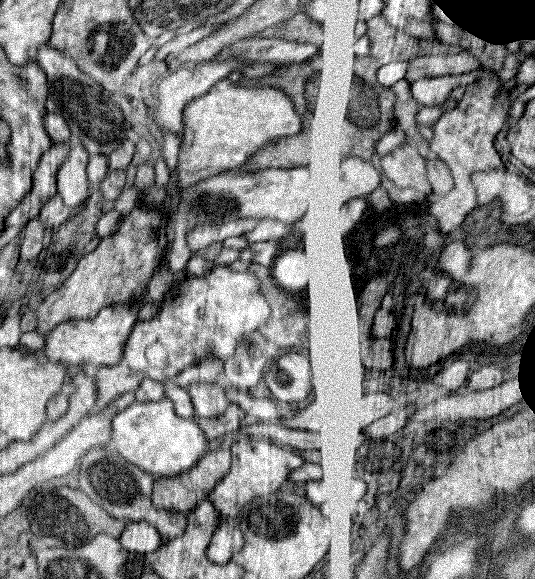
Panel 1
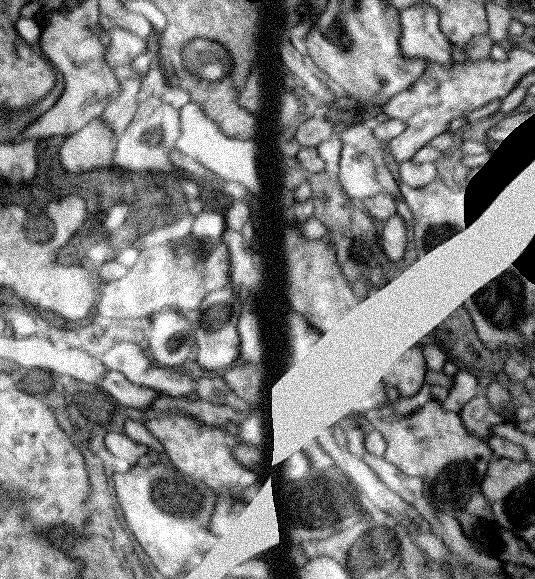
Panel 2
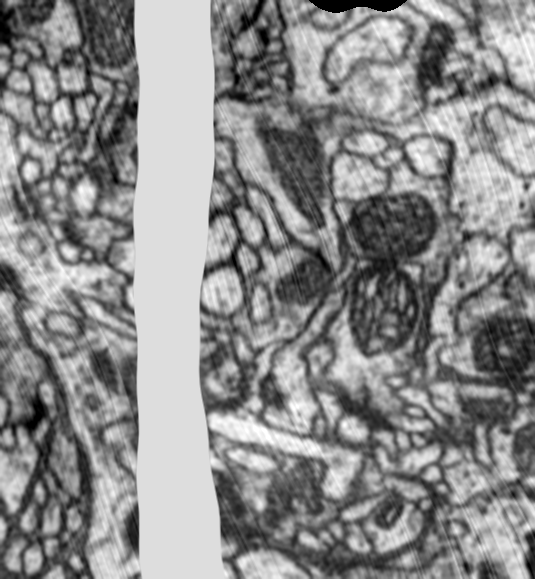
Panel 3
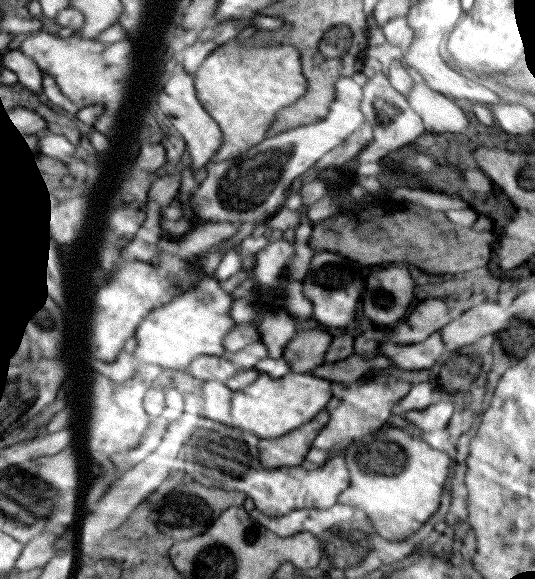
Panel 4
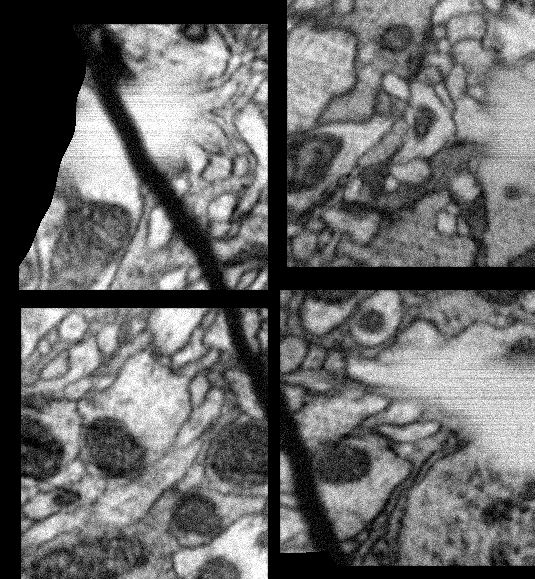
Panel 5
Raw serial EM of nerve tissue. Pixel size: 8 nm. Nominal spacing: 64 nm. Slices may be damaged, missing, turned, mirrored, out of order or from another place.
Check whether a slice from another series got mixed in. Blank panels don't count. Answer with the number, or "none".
3

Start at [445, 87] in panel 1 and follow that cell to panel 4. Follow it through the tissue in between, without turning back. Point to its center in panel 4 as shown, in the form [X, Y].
[398, 32]

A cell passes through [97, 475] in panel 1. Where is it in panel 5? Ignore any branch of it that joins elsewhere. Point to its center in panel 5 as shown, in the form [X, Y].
[247, 456]

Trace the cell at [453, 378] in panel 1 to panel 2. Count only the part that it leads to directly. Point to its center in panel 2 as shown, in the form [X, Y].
[24, 326]

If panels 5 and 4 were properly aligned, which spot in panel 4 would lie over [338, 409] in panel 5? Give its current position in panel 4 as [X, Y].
[370, 396]

